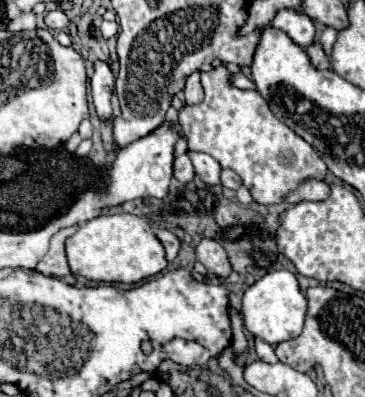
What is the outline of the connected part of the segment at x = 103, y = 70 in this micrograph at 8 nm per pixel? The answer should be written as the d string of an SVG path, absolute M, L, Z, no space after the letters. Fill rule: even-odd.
M98 61L94 65L94 75L90 77L90 91L92 91L92 99L94 99L94 109L100 117L100 121L112 123L114 115L112 115L112 107L110 107L110 97L114 91L114 75L112 75L110 67L102 61Z

